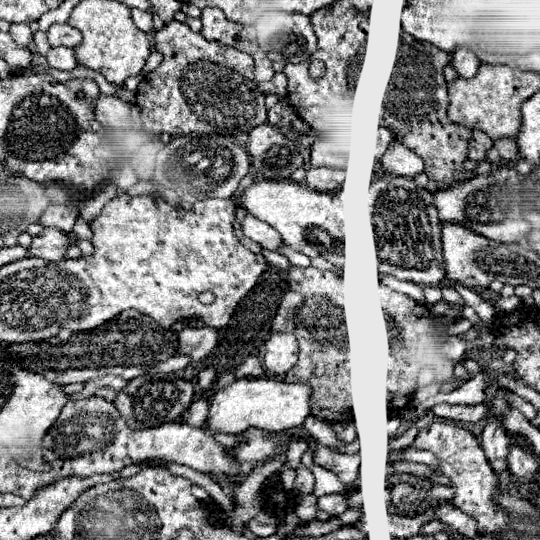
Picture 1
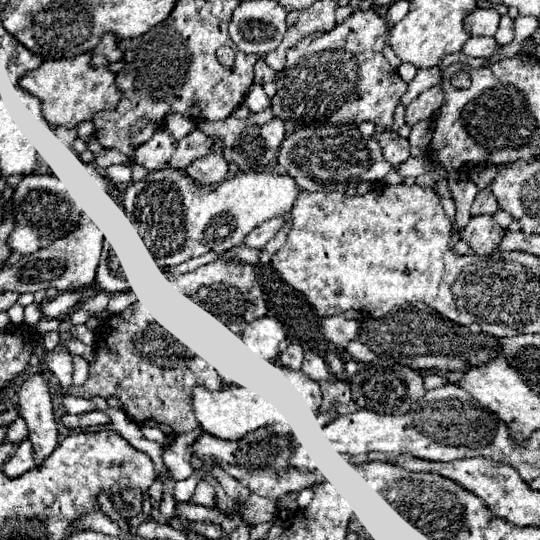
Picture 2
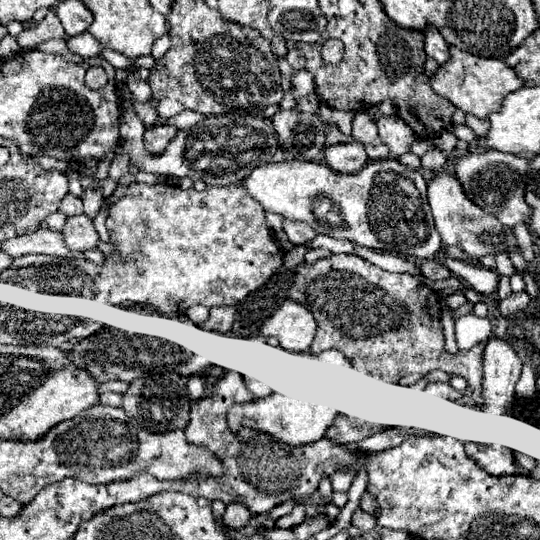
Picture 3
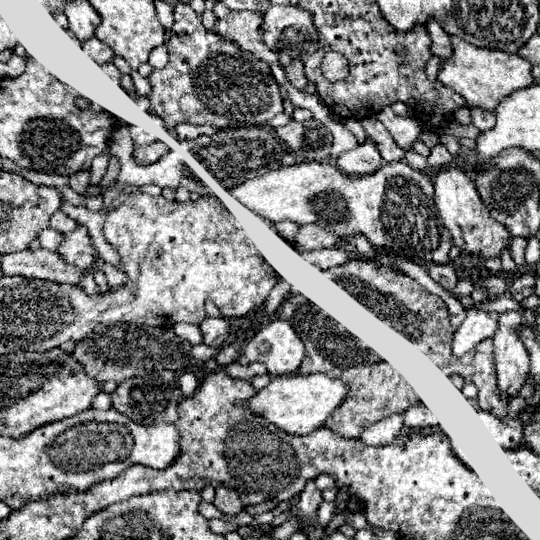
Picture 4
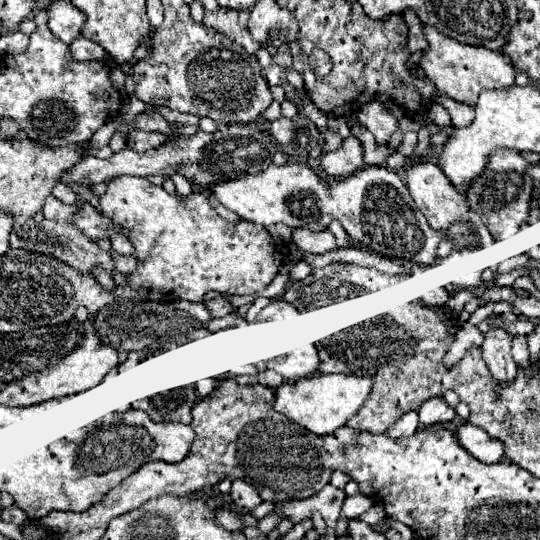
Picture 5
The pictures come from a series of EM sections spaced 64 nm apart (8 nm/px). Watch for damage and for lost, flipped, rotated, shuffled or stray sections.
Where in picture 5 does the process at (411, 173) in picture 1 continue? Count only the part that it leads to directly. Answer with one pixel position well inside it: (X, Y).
(374, 116)

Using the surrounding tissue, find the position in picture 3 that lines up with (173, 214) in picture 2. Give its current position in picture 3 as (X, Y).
(379, 202)

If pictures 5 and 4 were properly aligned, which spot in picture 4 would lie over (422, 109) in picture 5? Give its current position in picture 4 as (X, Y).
(441, 111)

